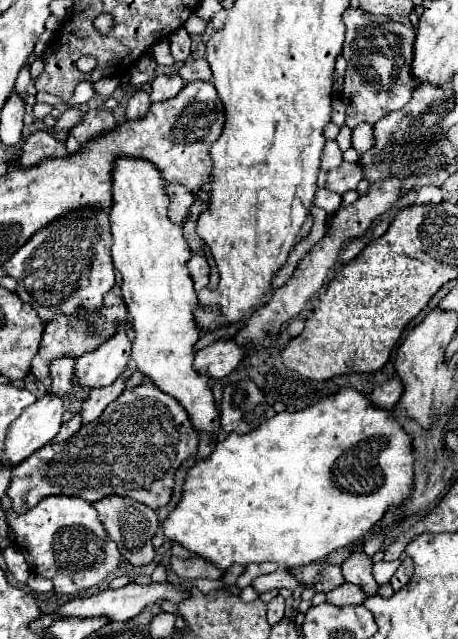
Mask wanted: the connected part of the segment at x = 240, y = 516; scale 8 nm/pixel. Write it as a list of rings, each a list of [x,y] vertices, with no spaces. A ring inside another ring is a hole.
[[[341,388],[339,392],[335,392],[327,398],[321,398],[319,402],[307,406],[305,410],[299,410],[299,412],[293,412],[293,414],[291,412],[279,412],[271,420],[261,424],[261,428],[257,428],[257,430],[253,430],[245,436],[229,434],[227,438],[219,440],[215,444],[215,450],[211,452],[211,456],[195,462],[195,466],[187,472],[187,480],[185,480],[185,486],[183,486],[183,498],[177,504],[177,508],[169,514],[169,518],[163,522],[163,534],[165,534],[165,538],[179,542],[187,550],[207,558],[209,562],[213,562],[215,566],[219,566],[223,570],[233,566],[233,564],[251,564],[251,562],[255,562],[255,564],[277,562],[279,566],[287,566],[287,568],[307,566],[307,564],[315,562],[315,558],[321,560],[337,548],[355,544],[367,532],[371,532],[371,528],[377,522],[383,520],[383,516],[389,508],[401,506],[409,498],[409,494],[415,486],[413,464],[415,464],[413,438],[393,418],[391,410],[383,410],[383,408],[373,406],[365,394],[361,394],[353,388]]]

